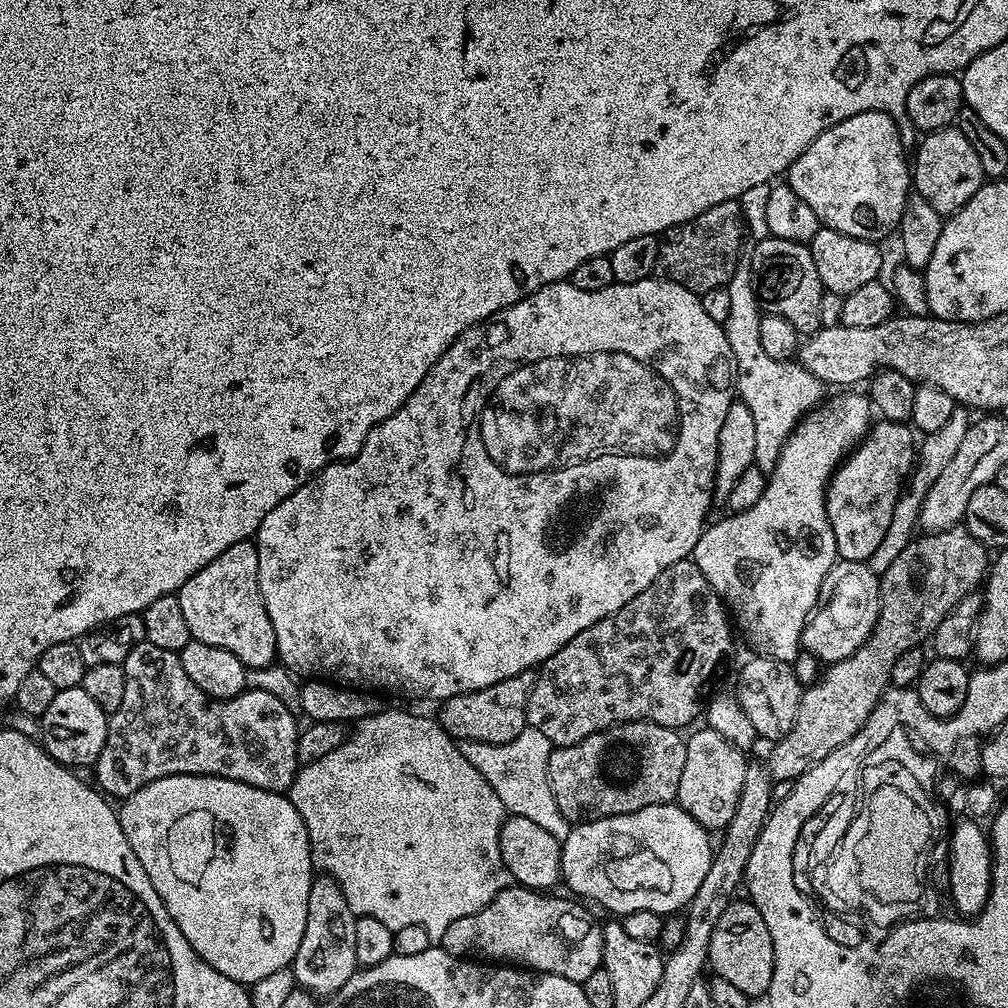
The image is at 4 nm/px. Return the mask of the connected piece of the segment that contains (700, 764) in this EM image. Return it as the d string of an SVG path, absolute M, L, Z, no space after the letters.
M701 727L701 732L696 732L686 740L686 766L682 766L682 782L678 782L678 794L676 800L680 807L694 818L704 828L709 830L723 830L728 827L730 818L734 818L734 810L738 810L738 798L742 798L742 782L746 782L746 770L750 763L749 757L741 749L730 746L722 734L718 734L712 728Z

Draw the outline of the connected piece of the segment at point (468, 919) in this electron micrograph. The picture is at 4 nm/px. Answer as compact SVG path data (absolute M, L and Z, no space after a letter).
M506 886L478 914L457 916L446 934L438 941L439 947L457 958L483 958L488 962L503 962L508 966L519 966L533 972L545 972L561 976L567 980L582 982L594 974L604 963L604 929L601 921L596 921L587 912L583 903L575 899L563 900L556 894L545 894L540 890Z

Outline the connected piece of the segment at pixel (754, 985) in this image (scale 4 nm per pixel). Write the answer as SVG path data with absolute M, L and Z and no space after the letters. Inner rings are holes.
M738 898L728 904L711 932L707 965L712 972L733 983L749 998L763 997L773 978L774 948L770 930L752 902ZM741 899L741 900L740 900Z

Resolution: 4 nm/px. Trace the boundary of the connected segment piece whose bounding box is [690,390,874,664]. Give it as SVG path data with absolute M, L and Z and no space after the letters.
M844 390L841 392L844 393L842 393L841 396L834 397L833 400L829 400L829 398L825 399L815 411L805 415L803 419L797 423L792 433L789 434L787 442L782 446L782 452L778 456L777 465L774 466L772 472L767 473L768 481L762 490L762 498L758 498L758 502L754 502L754 506L750 506L750 510L742 510L741 512L733 512L725 515L725 520L720 520L717 524L715 524L715 522L709 523L698 538L698 546L694 546L690 557L698 566L698 570L702 570L702 574L706 574L706 582L710 582L712 589L714 589L714 591L719 594L721 600L723 600L725 609L730 613L735 627L739 629L739 631L741 628L741 630L744 631L745 638L752 643L753 649L751 651L761 656L769 656L775 660L781 660L787 664L792 664L796 657L801 655L802 645L800 639L804 633L806 622L812 614L812 609L816 607L816 601L820 599L822 578L826 578L826 574L838 559L836 543L834 542L834 530L830 530L830 518L826 514L828 481L831 480L832 473L844 463L848 453L867 436L869 427L874 420L874 409L863 391Z

